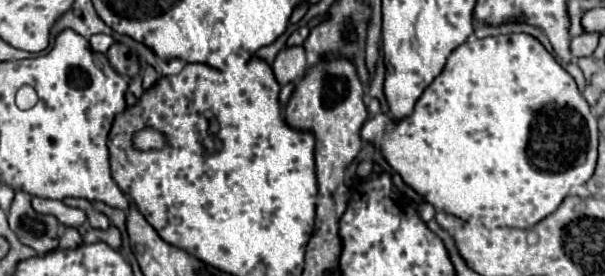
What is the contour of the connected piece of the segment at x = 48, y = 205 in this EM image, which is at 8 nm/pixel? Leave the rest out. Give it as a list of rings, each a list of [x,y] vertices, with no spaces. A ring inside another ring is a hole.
[[[34,196],[32,198],[32,208],[40,214],[52,214],[58,218],[58,222],[62,222],[64,226],[74,226],[78,228],[84,220],[86,220],[86,214],[78,208],[70,208],[58,200],[46,200],[46,198],[38,198]]]

